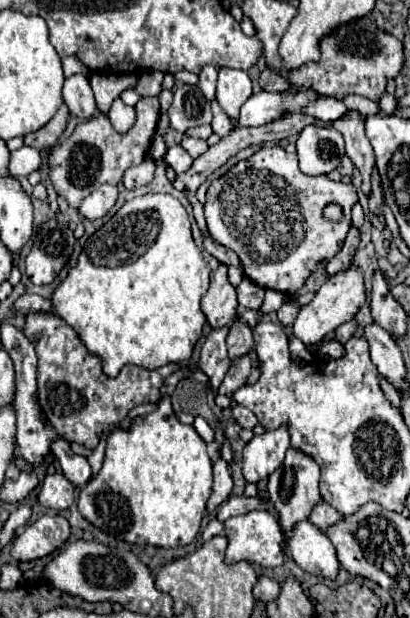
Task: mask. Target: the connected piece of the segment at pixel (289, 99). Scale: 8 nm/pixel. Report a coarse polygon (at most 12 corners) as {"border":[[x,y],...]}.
{"border":[[313,89],[257,91],[241,107],[237,127],[259,127],[305,113],[333,123],[343,101]]}

